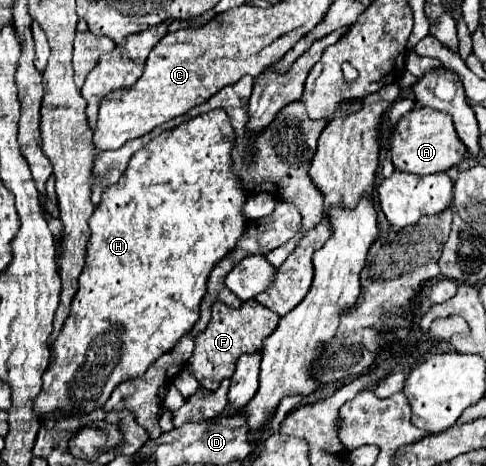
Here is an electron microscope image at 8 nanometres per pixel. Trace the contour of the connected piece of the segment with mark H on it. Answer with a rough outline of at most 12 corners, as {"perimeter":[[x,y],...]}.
{"perimeter":[[219,109],[89,219],[33,401],[103,407],[199,319],[247,219]]}

